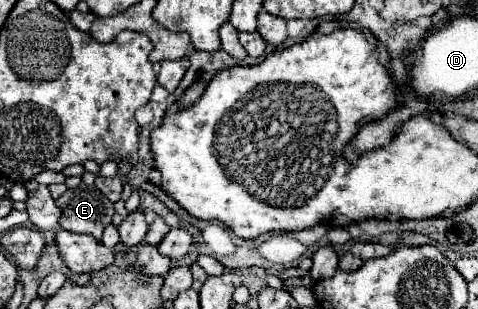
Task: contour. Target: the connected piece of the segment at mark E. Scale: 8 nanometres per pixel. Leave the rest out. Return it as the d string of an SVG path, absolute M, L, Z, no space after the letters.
M80 183L74 189L68 189L56 205L62 211L60 227L72 233L88 233L102 241L102 231L112 223L114 205L94 187Z

